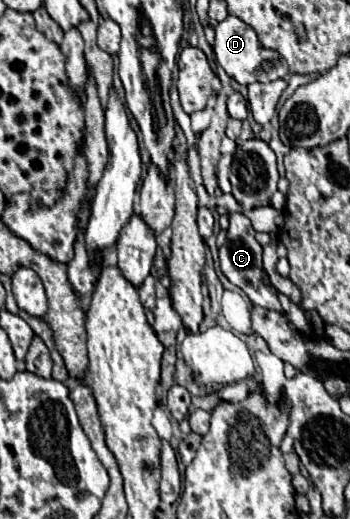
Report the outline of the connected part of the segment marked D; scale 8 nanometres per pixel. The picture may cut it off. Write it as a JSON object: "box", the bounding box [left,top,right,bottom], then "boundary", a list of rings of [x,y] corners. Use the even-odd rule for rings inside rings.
{"box":[213,16,289,86],"boundary":[[[227,16],[223,22],[217,24],[213,50],[215,50],[219,66],[223,66],[223,70],[243,86],[249,86],[253,82],[271,82],[277,78],[285,78],[289,74],[287,62],[275,50],[259,48],[257,34],[253,32],[253,28],[243,24],[235,16]]]}

